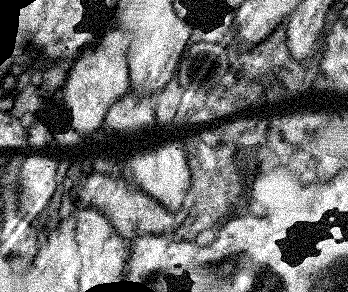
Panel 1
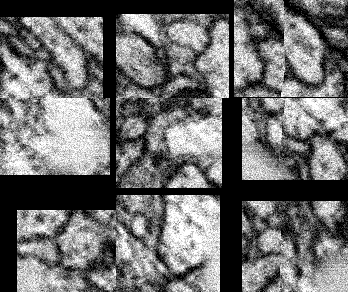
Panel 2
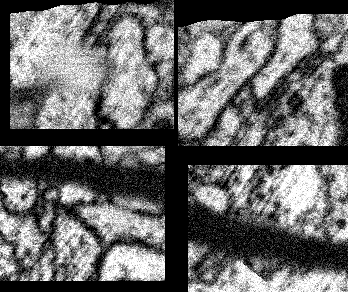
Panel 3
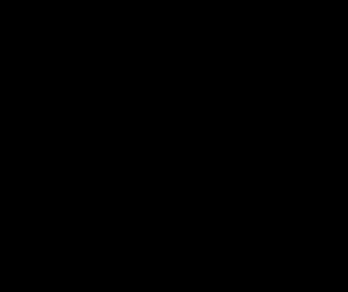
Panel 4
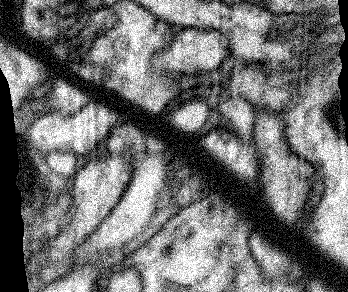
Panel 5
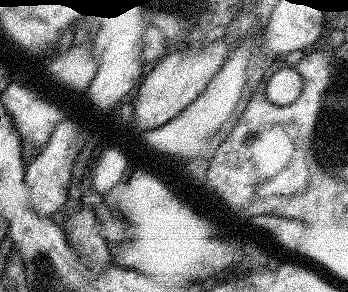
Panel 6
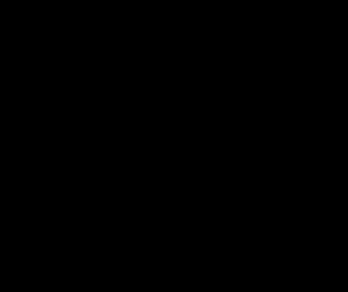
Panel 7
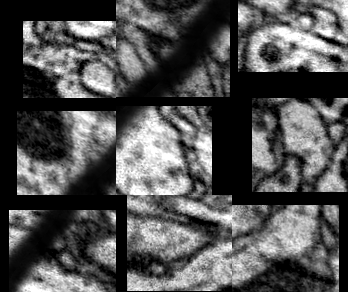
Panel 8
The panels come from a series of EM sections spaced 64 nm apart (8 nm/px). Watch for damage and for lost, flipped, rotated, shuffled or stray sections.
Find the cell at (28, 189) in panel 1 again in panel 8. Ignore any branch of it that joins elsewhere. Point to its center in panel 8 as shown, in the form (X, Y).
(304, 135)

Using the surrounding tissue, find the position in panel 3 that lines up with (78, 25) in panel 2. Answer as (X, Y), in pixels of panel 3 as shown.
(251, 59)

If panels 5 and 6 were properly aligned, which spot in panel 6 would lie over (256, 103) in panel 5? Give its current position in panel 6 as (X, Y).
(101, 242)

